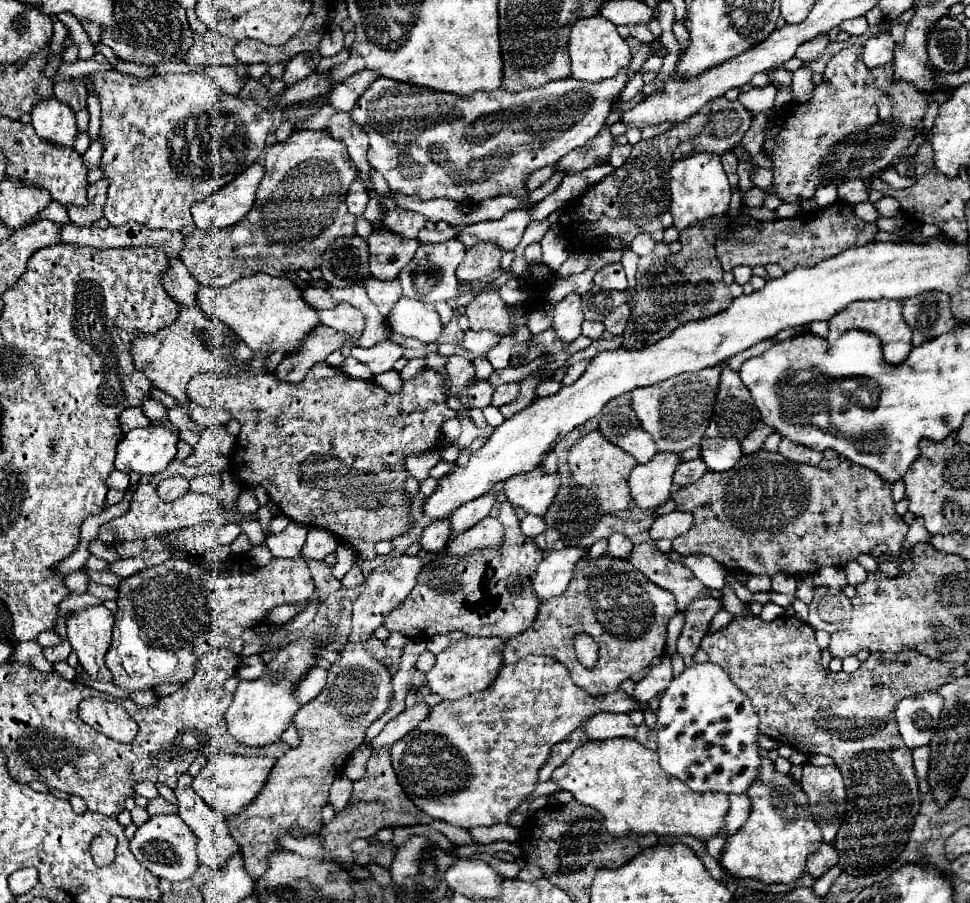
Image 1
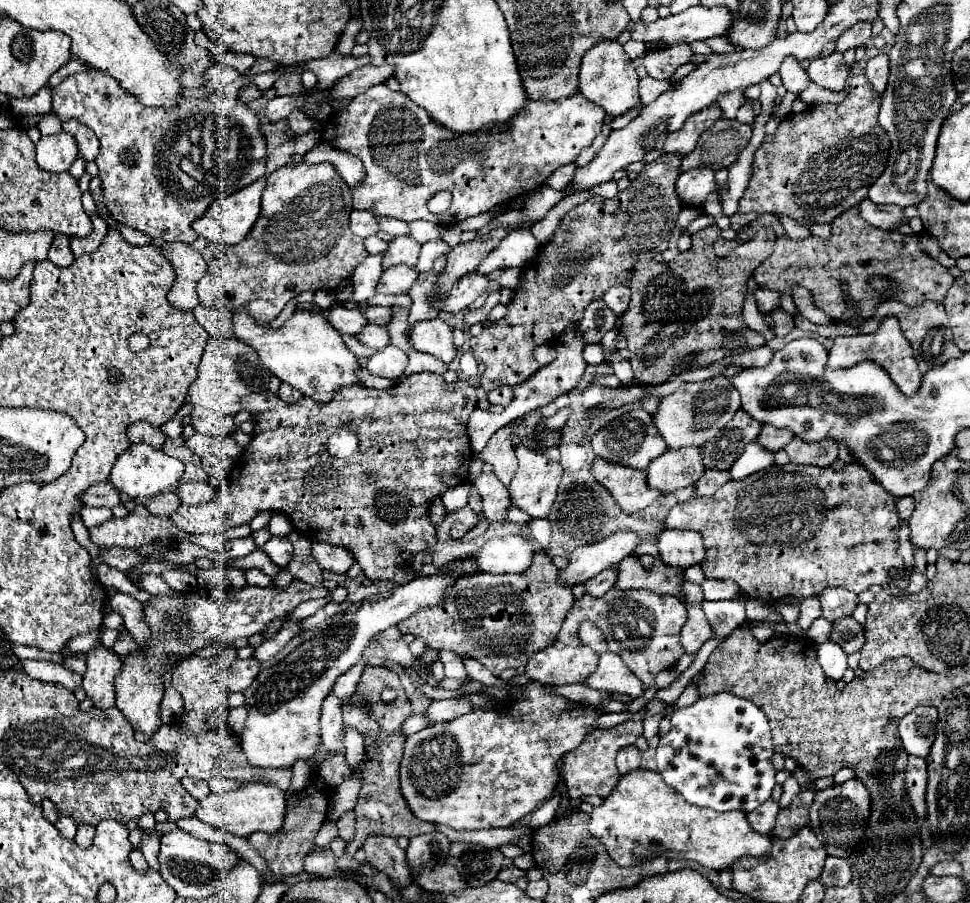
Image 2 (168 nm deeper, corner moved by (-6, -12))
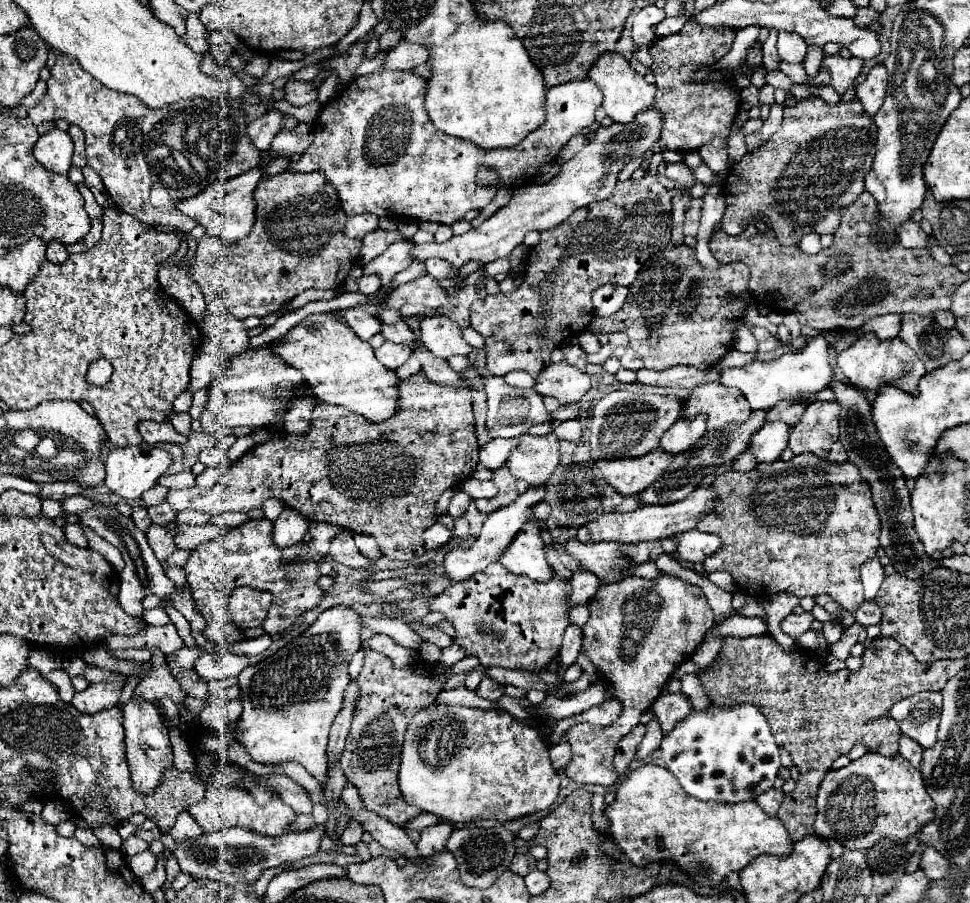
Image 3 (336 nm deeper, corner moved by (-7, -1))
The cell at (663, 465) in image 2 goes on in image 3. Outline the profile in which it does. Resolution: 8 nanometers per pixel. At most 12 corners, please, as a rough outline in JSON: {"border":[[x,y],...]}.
{"border":[[702,415],[676,421],[660,439],[668,455],[688,451],[706,431]]}

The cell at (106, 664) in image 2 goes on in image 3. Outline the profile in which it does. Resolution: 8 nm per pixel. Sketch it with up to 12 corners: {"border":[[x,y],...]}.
{"border":[[90,683],[72,705],[98,713],[118,705],[124,683]]}

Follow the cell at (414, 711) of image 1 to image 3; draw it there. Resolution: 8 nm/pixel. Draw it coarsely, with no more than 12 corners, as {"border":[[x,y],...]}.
{"border":[[484,677],[476,695],[488,701],[496,701],[504,695],[496,681]]}

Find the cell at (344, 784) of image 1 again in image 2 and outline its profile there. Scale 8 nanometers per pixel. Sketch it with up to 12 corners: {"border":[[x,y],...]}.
{"border":[[345,812],[337,822],[339,838],[345,842],[355,836],[355,814]]}

